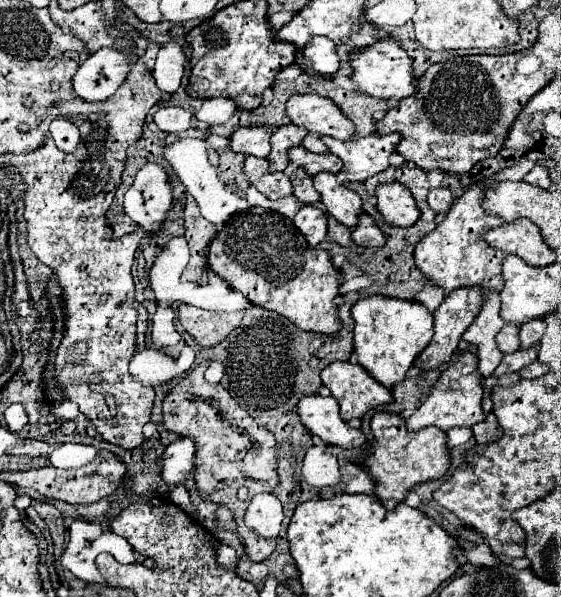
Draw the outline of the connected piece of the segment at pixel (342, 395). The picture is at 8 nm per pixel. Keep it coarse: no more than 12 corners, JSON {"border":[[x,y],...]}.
{"border":[[361,365],[321,371],[341,419],[359,419],[393,395]]}

